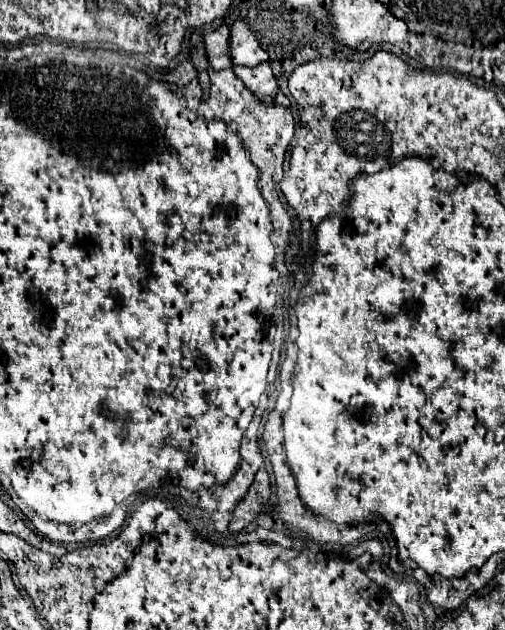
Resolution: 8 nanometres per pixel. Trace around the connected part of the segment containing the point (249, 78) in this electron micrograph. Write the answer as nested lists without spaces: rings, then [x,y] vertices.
[[[261,63],[257,67],[233,67],[235,75],[249,87],[253,93],[257,93],[257,99],[269,105],[285,105],[289,107],[289,99],[285,93],[279,89],[279,83],[271,71],[271,63]]]

